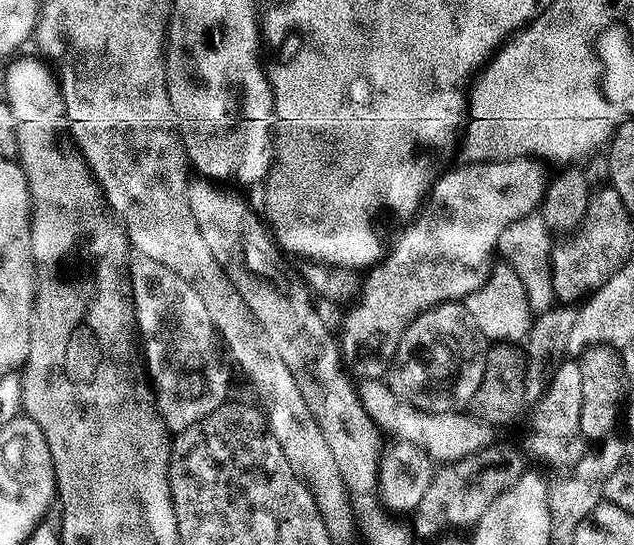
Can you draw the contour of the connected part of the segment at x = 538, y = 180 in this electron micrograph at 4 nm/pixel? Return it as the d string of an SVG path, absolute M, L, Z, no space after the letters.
M535 157L502 159L492 163L468 162L467 168L452 166L438 176L420 212L411 227L399 239L399 244L390 248L382 265L370 268L361 300L350 308L343 323L343 339L360 347L367 355L376 355L384 361L390 360L399 348L405 329L421 313L442 303L466 300L491 276L493 260L497 255L501 233L513 221L532 214L542 204L549 175L543 172L540 160Z

